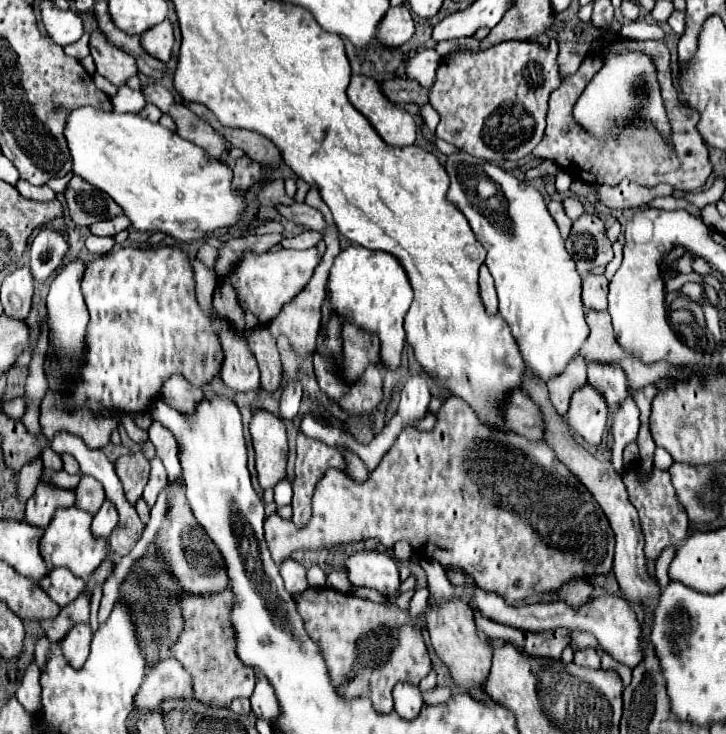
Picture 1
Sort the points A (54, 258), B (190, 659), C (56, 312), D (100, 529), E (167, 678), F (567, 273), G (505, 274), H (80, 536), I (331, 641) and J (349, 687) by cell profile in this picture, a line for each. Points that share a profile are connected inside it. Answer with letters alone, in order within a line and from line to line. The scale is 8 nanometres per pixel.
A
B
C
D
E
F G
H
I J

